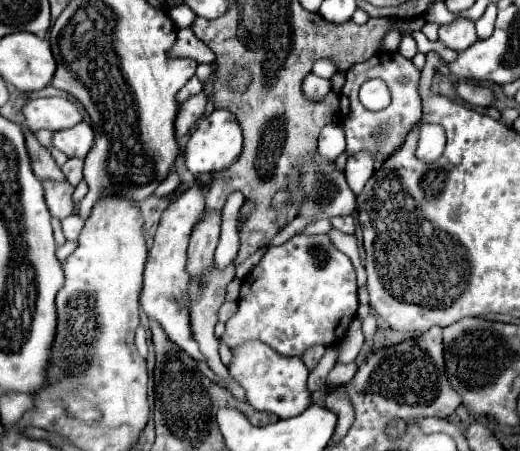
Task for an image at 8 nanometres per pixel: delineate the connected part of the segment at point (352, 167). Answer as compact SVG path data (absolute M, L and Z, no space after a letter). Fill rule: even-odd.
M360 151L352 157L348 157L346 161L346 179L348 179L348 185L350 189L358 195L360 189L364 187L364 183L368 181L368 177L372 175L374 171L374 155L368 153L368 151Z

